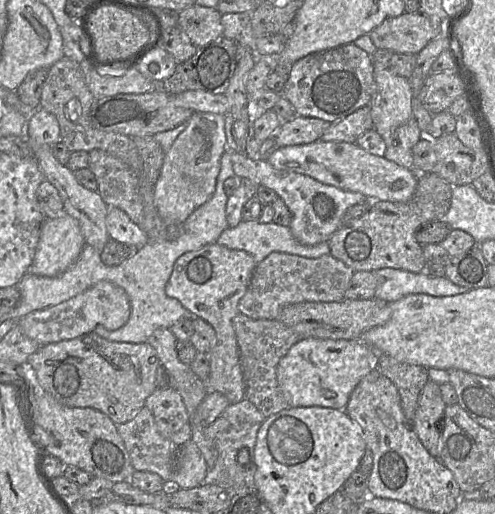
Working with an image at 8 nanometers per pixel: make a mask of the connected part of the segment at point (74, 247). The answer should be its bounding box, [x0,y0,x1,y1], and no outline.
[28,214,85,277]

